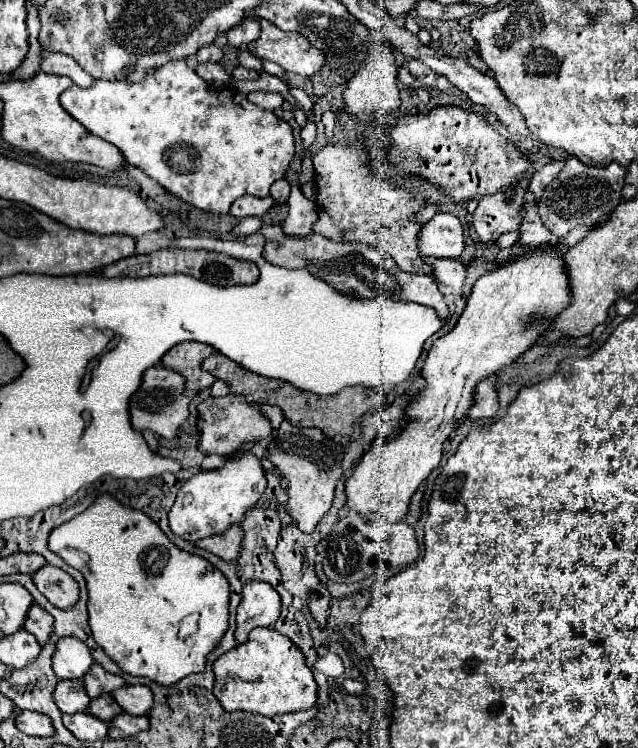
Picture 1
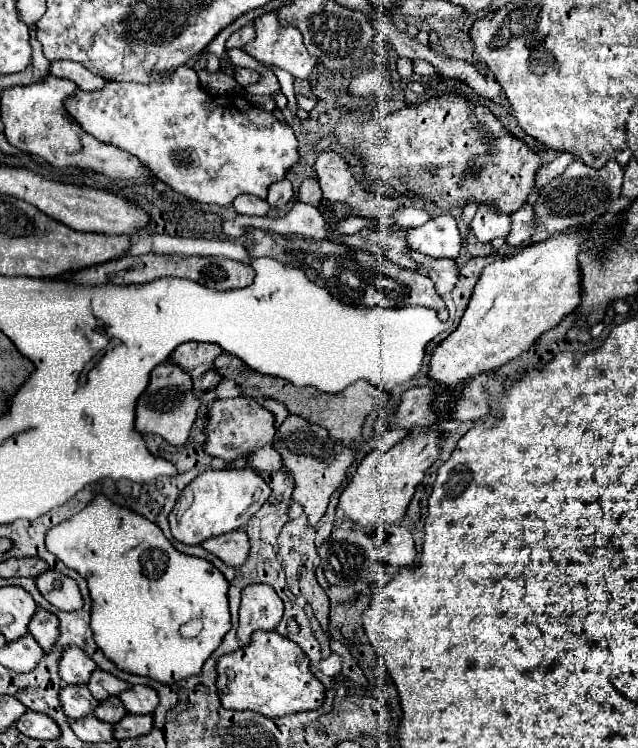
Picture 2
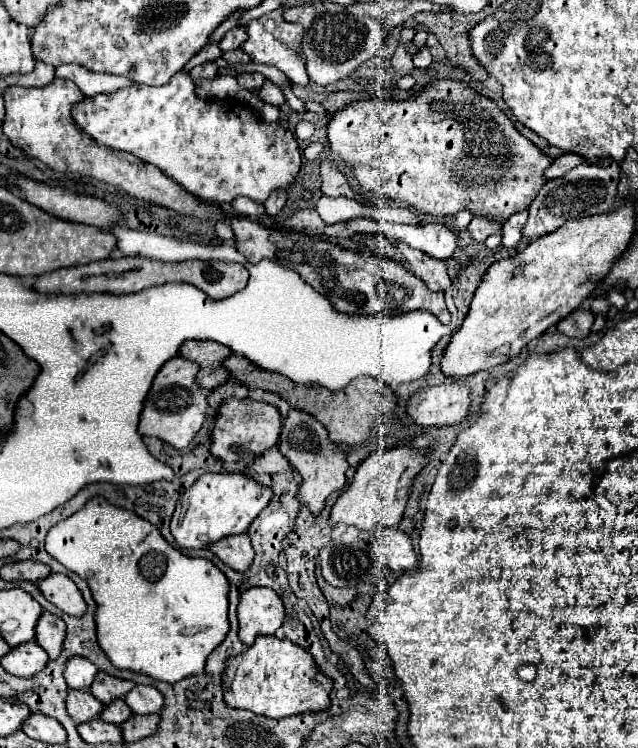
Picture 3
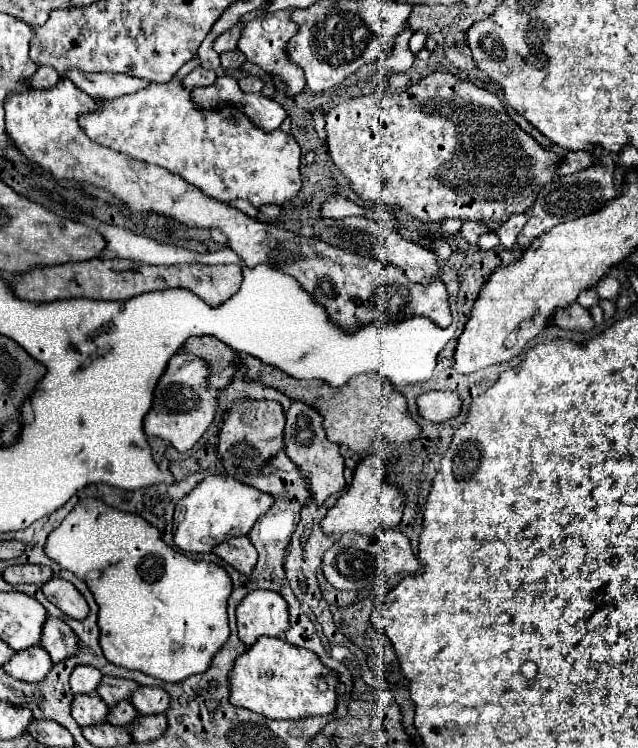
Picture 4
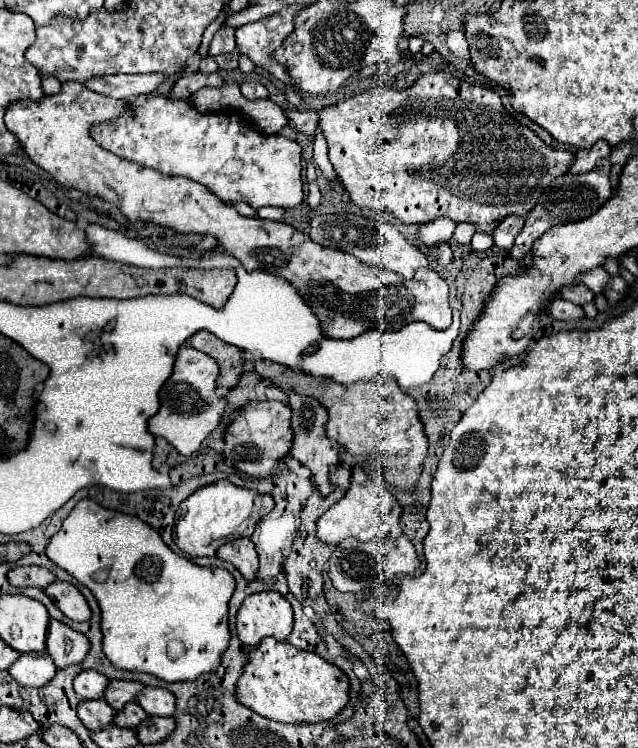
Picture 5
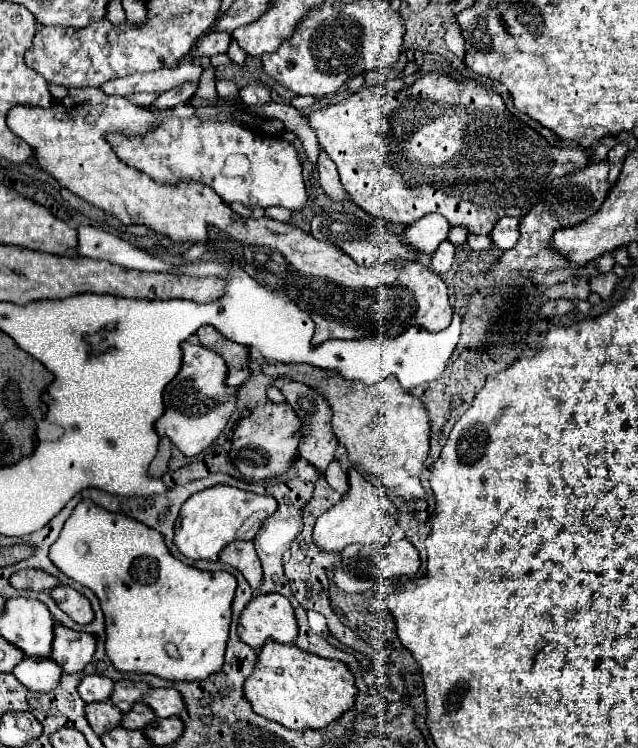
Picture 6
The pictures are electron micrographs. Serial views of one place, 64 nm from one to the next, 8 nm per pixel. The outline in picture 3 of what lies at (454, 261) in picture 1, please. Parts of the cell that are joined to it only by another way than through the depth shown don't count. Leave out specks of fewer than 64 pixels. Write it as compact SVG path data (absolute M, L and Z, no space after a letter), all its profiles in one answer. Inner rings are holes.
M398 242L398 250L400 254L406 258L406 268L414 274L418 274L418 278L422 278L426 282L426 286L430 286L430 290L448 290L452 280L448 276L448 268L444 260L434 260L428 254L422 254L420 250L414 250L410 246L406 246L404 242Z

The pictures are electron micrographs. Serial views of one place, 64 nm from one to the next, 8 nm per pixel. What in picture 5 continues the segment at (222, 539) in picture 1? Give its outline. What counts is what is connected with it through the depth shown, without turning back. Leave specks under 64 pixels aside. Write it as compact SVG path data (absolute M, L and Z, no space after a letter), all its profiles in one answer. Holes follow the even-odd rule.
M236 538L226 542L218 548L216 556L224 562L232 562L246 580L254 580L254 574L258 572L258 554L250 538Z

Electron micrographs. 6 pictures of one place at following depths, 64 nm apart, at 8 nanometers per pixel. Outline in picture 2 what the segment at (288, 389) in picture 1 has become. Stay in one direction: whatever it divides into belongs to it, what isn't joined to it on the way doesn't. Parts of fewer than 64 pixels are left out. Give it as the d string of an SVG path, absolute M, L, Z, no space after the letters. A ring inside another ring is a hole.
M220 354L214 360L214 370L222 378L232 378L242 388L242 396L274 398L274 400L282 402L290 414L296 414L296 416L300 416L300 418L304 418L312 424L318 424L318 426L326 428L332 440L346 440L346 442L360 440L362 424L364 424L366 416L370 416L370 412L374 412L374 398L382 398L380 402L388 400L388 394L384 394L376 386L370 386L370 382L356 382L354 386L348 386L340 394L332 394L332 396L322 394L314 388L298 388L284 378L264 376L264 374L258 374L258 372L250 370L242 360L238 360L232 354Z

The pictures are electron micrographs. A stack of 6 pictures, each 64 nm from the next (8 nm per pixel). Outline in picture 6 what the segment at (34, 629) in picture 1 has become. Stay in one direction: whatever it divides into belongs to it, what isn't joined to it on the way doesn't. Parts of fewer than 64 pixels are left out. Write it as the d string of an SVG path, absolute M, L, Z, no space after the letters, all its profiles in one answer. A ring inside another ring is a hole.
M60 622L54 624L54 640L52 640L52 660L64 672L82 670L94 656L96 642L86 632L76 632Z

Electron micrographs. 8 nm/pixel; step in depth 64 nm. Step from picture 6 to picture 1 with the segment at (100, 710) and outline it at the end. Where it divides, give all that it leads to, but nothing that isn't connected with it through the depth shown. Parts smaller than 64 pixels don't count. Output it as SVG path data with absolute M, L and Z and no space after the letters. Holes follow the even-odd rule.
M60 680L54 688L54 702L60 712L86 712L90 696L82 686L82 680Z

